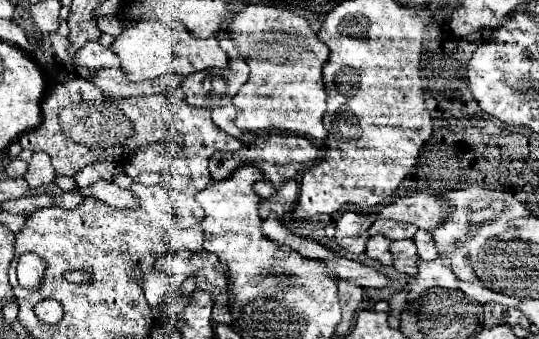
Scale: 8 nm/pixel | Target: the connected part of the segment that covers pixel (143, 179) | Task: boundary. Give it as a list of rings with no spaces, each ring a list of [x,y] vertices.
[[[142,173],[134,179],[134,183],[142,183],[146,187],[156,187],[161,181],[162,176],[159,173]]]

